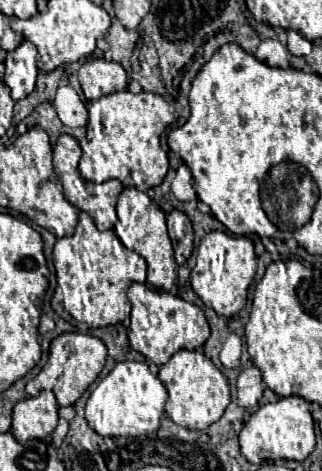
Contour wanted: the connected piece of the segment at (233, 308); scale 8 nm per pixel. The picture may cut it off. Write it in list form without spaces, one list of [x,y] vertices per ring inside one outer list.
[[[209,232],[203,236],[197,252],[197,264],[191,270],[191,286],[195,294],[225,318],[235,316],[245,304],[249,286],[257,270],[257,256],[253,252],[253,242],[247,236],[233,236],[227,232]]]

